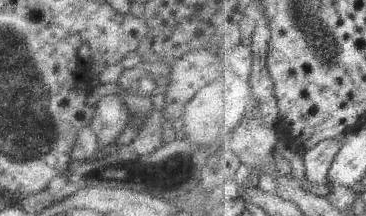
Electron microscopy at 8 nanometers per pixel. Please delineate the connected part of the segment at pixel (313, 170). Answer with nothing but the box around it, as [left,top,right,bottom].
[303,138,342,185]

